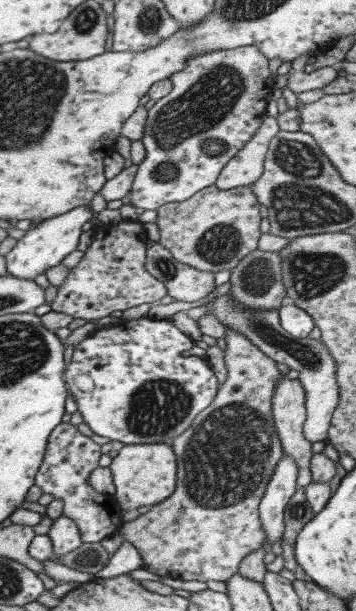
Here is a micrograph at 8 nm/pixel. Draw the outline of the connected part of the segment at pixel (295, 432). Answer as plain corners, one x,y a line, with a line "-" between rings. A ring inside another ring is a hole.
284,377
276,386
271,398
271,417
274,423
274,430
278,436
281,446
281,454
288,456
297,466
296,484
298,487
304,487
311,482
311,472
309,469
309,460
312,454
311,444
304,439
302,425
305,421
305,393
296,380
288,380

